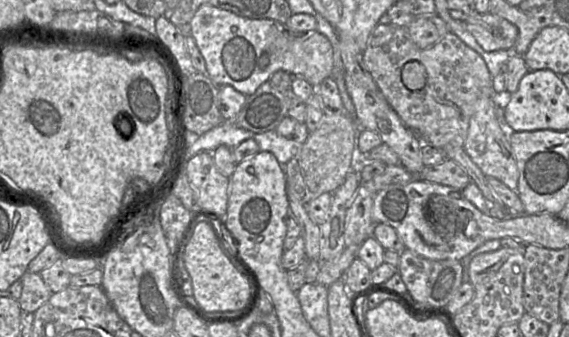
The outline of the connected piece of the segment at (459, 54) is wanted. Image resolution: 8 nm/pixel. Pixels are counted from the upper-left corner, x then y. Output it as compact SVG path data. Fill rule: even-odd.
M379 23L369 35L362 57L378 90L401 121L439 149L447 144L462 146L476 102L484 97L493 100L496 94L484 59L452 32L434 45L420 48L411 40L407 26ZM409 61L418 61L426 69L426 83L422 89L411 90L402 82L401 70Z

